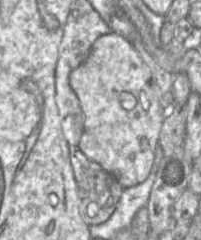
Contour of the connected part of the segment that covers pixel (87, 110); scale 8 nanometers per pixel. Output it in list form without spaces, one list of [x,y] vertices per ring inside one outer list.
[[[111,31],[100,36],[92,45],[87,58],[70,74],[70,86],[78,97],[84,114],[81,151],[111,174],[123,188],[143,182],[151,172],[162,123],[169,109],[163,107],[150,69],[130,41]]]

